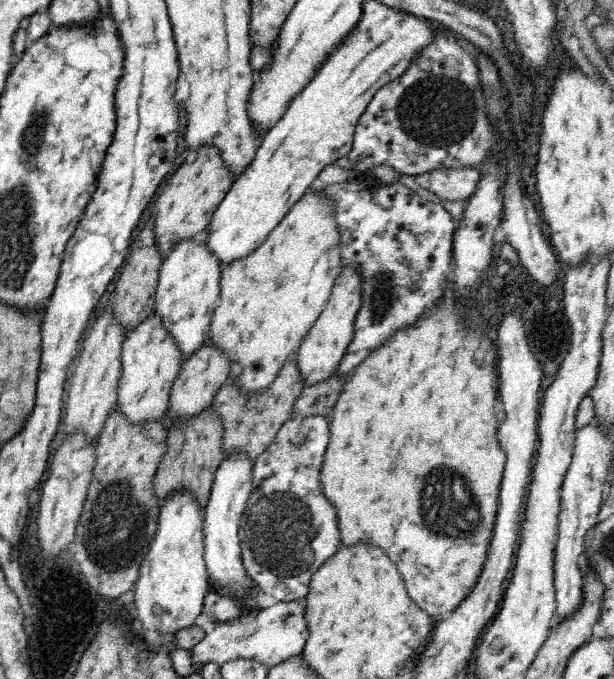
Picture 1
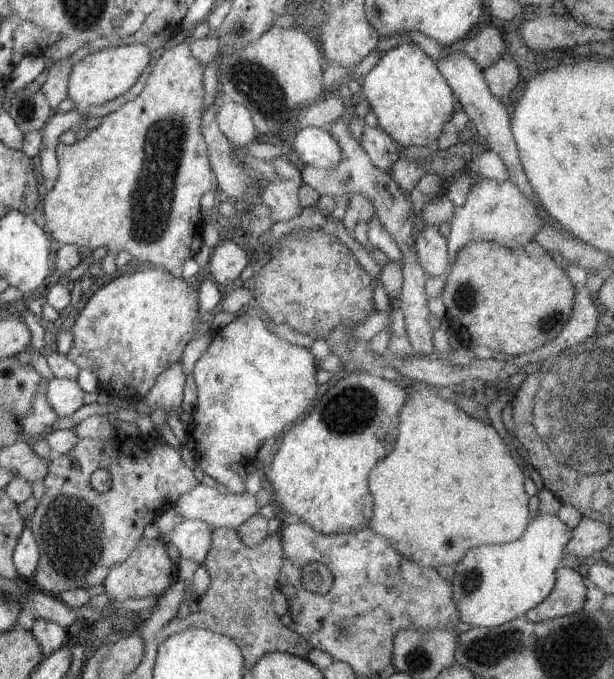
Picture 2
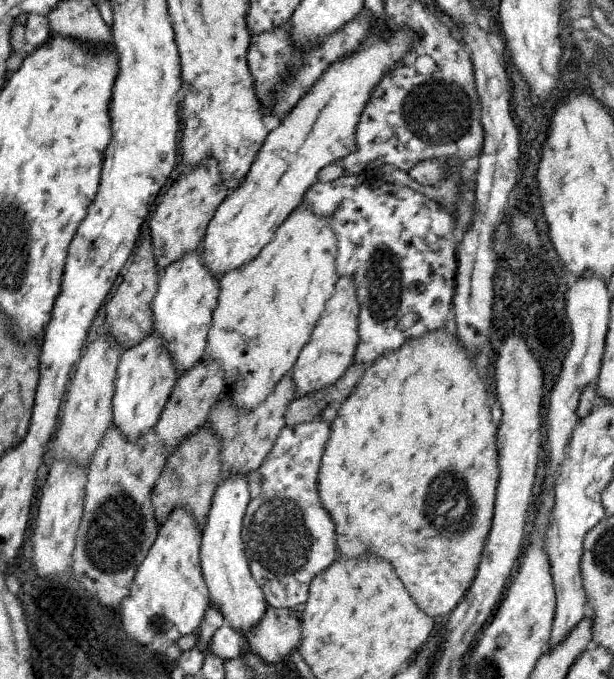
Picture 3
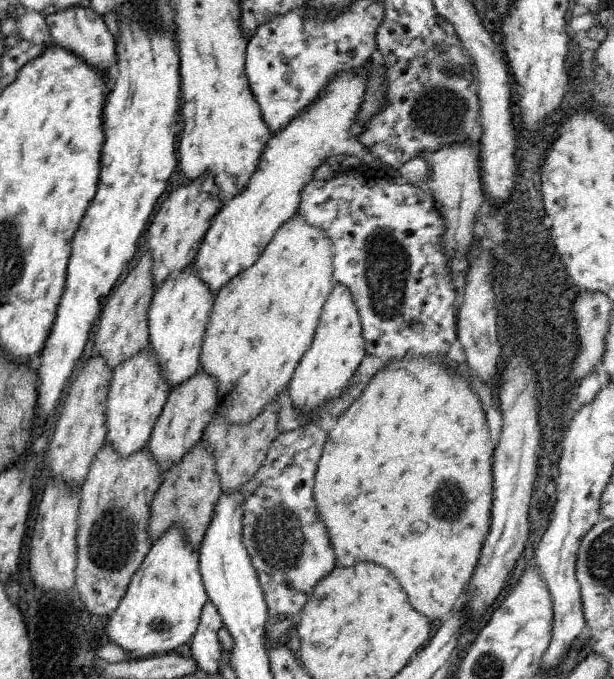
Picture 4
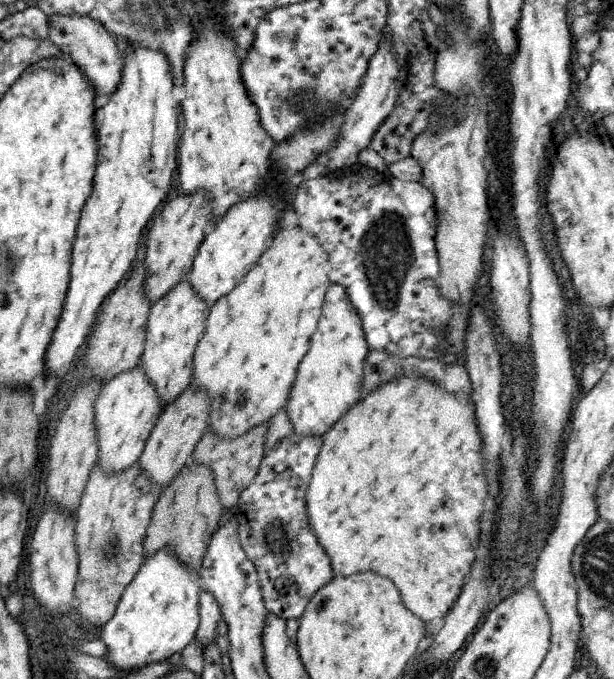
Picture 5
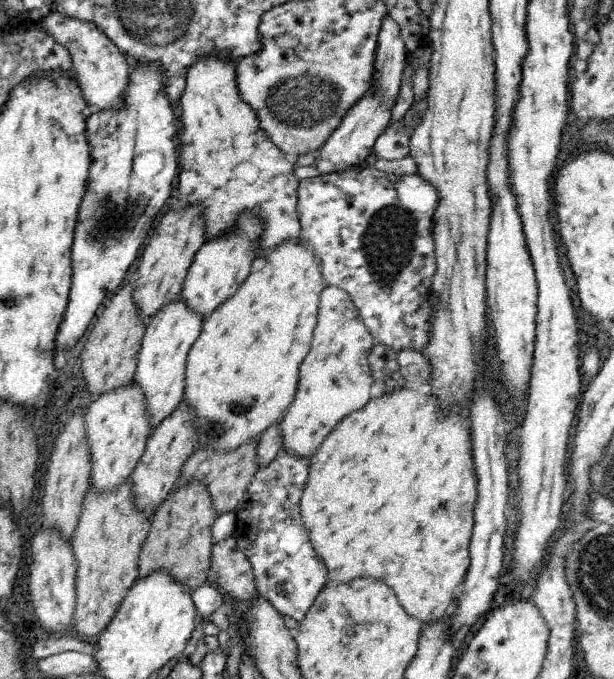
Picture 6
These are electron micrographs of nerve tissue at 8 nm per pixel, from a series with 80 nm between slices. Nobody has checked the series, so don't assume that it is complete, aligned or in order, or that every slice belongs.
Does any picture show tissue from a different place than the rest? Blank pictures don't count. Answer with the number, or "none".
2

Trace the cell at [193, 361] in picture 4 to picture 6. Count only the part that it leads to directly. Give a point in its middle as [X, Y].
[160, 370]

